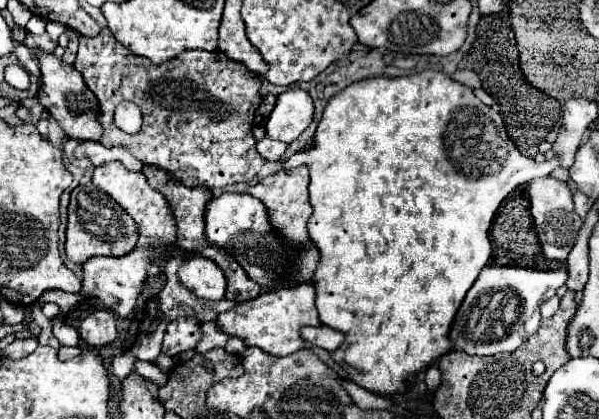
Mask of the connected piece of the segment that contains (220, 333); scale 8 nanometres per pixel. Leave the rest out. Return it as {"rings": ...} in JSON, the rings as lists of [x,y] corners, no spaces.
{"rings":[[[202,322],[202,330],[204,330],[204,340],[200,342],[200,346],[196,346],[196,352],[224,348],[226,342],[230,340],[230,336],[216,322]]]}

